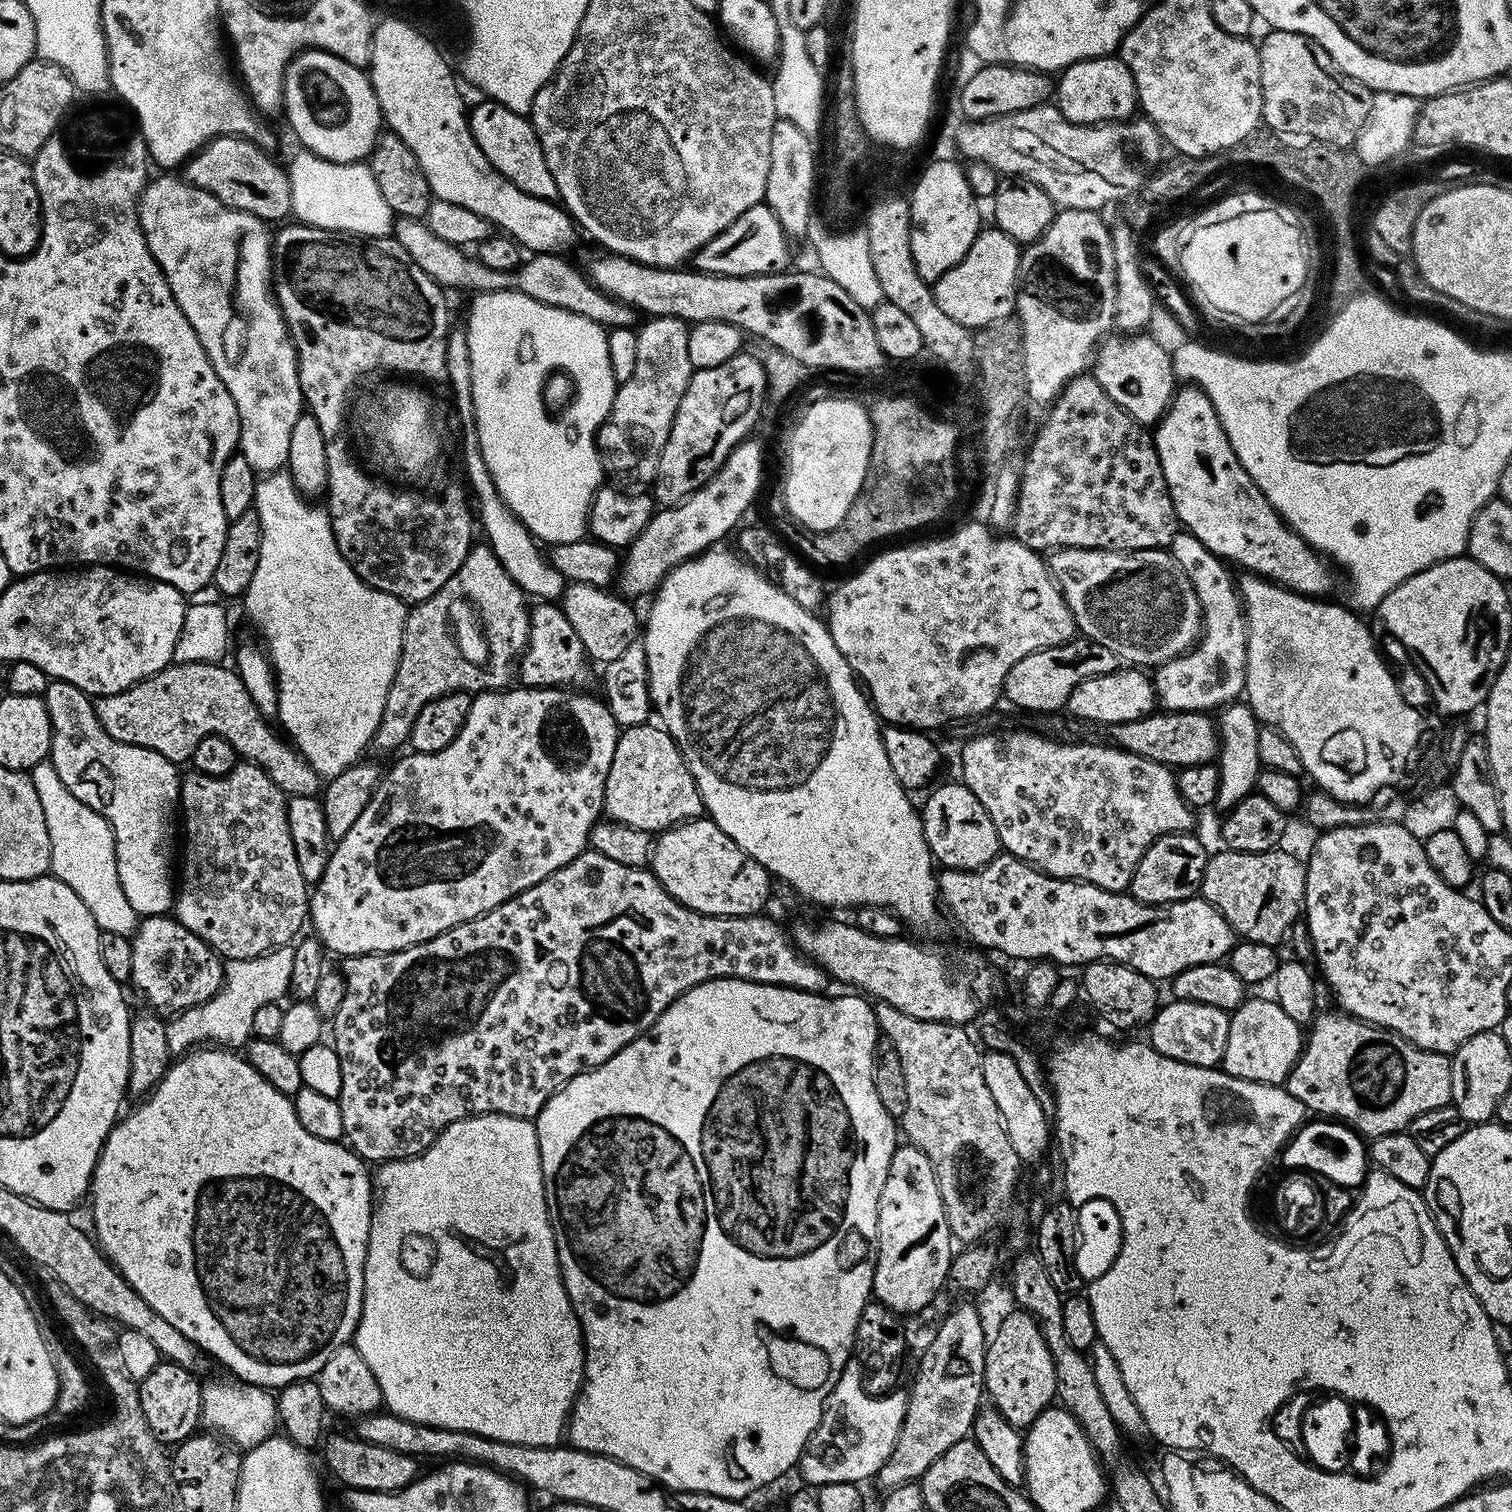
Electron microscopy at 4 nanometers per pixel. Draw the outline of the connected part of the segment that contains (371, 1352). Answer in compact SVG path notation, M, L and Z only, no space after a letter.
M490 1114L484 1116L467 1116L465 1120L454 1122L438 1134L438 1138L433 1144L421 1154L421 1156L411 1156L405 1160L389 1160L381 1163L380 1168L375 1169L374 1184L378 1192L378 1203L374 1208L374 1219L372 1229L368 1235L368 1253L364 1263L364 1301L360 1312L360 1325L356 1327L354 1337L354 1347L366 1358L366 1366L374 1370L374 1378L378 1378L378 1386L382 1390L384 1399L383 1407L394 1416L400 1416L410 1422L418 1422L426 1426L435 1428L445 1428L446 1430L462 1430L463 1432L473 1432L482 1434L491 1440L498 1442L514 1442L522 1446L556 1446L561 1443L566 1432L566 1425L570 1419L572 1405L576 1403L576 1395L580 1392L580 1386L584 1382L584 1334L580 1331L580 1320L576 1316L574 1306L566 1294L564 1279L560 1273L560 1263L558 1262L558 1250L554 1242L554 1230L552 1229L552 1217L548 1210L548 1197L544 1194L544 1179L542 1178L542 1166L540 1165L540 1151L538 1150L538 1134L536 1125L531 1120L514 1118L513 1116L499 1116Z

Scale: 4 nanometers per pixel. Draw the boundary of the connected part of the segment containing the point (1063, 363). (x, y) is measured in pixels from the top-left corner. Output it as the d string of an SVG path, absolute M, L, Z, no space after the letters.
M1065 208L1057 211L1056 217L1046 226L1046 230L1035 242L1027 245L1020 254L1020 278L1016 290L1015 315L1020 315L1019 338L1020 347L1024 350L1024 383L1026 385L1026 396L1036 404L1051 405L1052 401L1064 391L1069 380L1081 375L1089 367L1094 356L1094 349L1105 339L1106 334L1111 333L1116 318L1116 267L1114 266L1114 248L1112 246L1112 233L1109 225L1104 225L1104 220L1099 211L1074 210Z

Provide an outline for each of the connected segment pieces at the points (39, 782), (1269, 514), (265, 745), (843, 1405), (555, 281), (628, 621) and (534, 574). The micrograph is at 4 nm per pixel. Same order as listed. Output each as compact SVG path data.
M51 762L34 766L30 775L42 802L42 814L46 814L46 830L50 830L51 875L82 898L101 932L131 937L136 931L138 915L122 892L115 866L115 834L111 826L106 818L80 802L62 784Z
M1199 386L1177 387L1168 409L1160 417L1154 428L1156 453L1162 466L1162 474L1166 478L1166 486L1170 490L1170 498L1174 502L1177 521L1202 546L1209 548L1215 556L1229 565L1244 568L1245 573L1262 576L1274 584L1280 584L1291 592L1303 596L1324 598L1332 588L1332 572L1334 568L1327 559L1321 557L1316 549L1306 543L1298 533L1292 531L1284 519L1270 506L1262 490L1246 474L1238 454L1234 454L1234 446L1230 446L1230 438L1210 402L1210 398Z
M173 662L118 694L99 697L95 701L98 722L118 742L158 751L177 766L183 765L183 760L191 761L194 746L202 738L221 736L234 746L241 761L258 765L289 797L316 796L322 788L321 776L279 731L268 725L271 723L260 715L239 674L223 666L220 662Z
M855 1358L849 1360L834 1390L830 1390L822 1418L800 1456L798 1473L804 1479L801 1481L808 1486L838 1482L859 1485L860 1480L871 1481L890 1458L907 1409L908 1397L903 1391L886 1396L869 1394L860 1381L860 1363Z
M405 216L397 217L393 221L392 236L406 250L410 258L413 258L426 274L434 278L436 284L446 290L451 288L470 290L469 292L474 294L504 291L524 293L527 297L543 304L590 318L596 324L611 329L633 327L635 318L638 318L635 309L605 295L581 269L576 270L564 260L565 257L557 253L535 253L528 258L530 260L525 259L519 267L510 271L500 271L492 270L469 253L464 254L465 251L459 245L434 237L428 226L420 220Z
M589 584L577 587L572 597L563 601L562 607L566 618L570 618L570 626L574 626L574 634L582 638L582 646L589 661L606 666L614 662L628 647L637 643L638 624L636 628L636 612L627 599L613 594L611 591L595 588Z
M449 331L446 346L446 384L452 387L452 400L456 403L456 416L460 419L460 432L464 435L464 476L468 479L467 491L471 499L480 503L478 508L478 524L484 527L486 543L492 553L502 562L502 566L514 578L514 582L524 592L525 597L536 602L556 602L565 595L566 581L558 570L549 564L545 553L540 553L541 545L528 527L510 510L510 506L498 494L498 486L494 486L494 478L490 470L486 470L486 462L482 458L482 450L478 442L476 415L474 414L474 398L472 397L472 375L470 374L470 346L467 331Z

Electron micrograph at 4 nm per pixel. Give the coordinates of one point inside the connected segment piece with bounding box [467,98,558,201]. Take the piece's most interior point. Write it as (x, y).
(508, 138)

